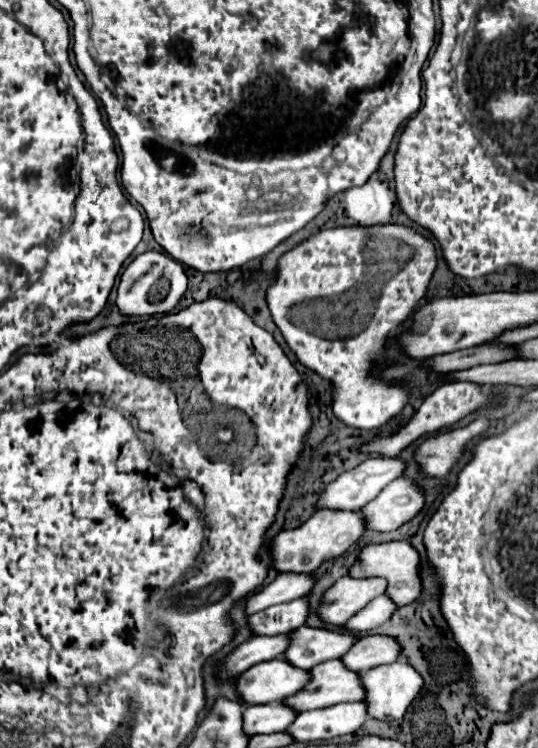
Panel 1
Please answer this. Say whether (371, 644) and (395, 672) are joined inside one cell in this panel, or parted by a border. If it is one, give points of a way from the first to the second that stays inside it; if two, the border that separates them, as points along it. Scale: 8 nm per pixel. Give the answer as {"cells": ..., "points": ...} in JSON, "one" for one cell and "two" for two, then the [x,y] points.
{"cells":"two","points":[[361,674],[363,672],[369,671],[370,669],[373,669],[374,667],[378,667],[378,665],[395,663],[396,661],[399,661],[403,658]]}

